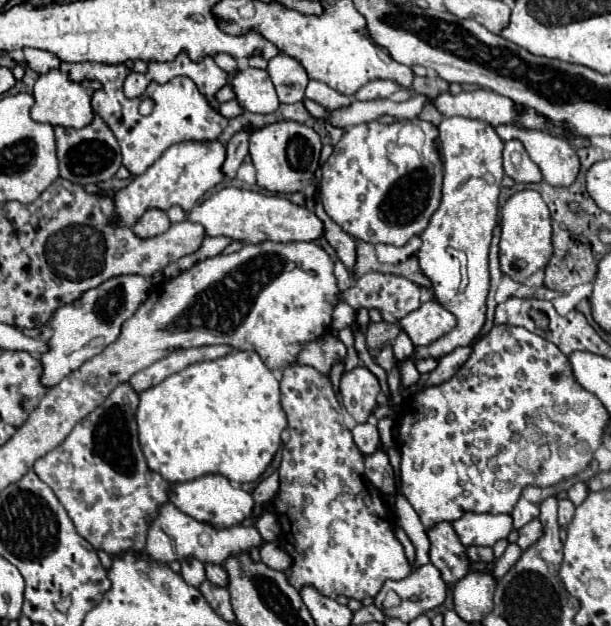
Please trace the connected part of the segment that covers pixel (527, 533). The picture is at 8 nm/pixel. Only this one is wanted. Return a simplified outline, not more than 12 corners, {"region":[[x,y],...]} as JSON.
{"region":[[531,520],[519,530],[517,546],[527,550],[543,532],[539,520]]}

